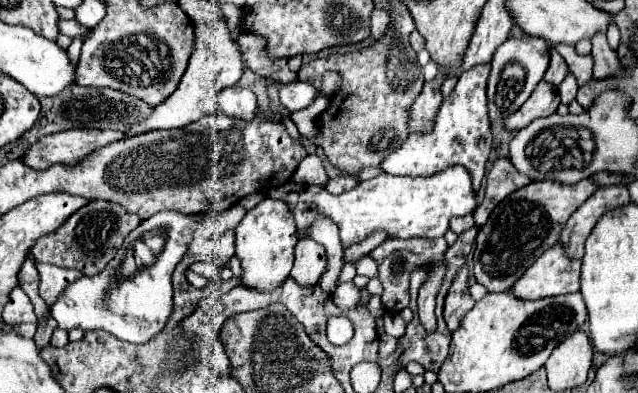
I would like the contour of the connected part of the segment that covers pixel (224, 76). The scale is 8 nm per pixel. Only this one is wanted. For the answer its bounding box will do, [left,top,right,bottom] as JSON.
[126,18,244,136]

